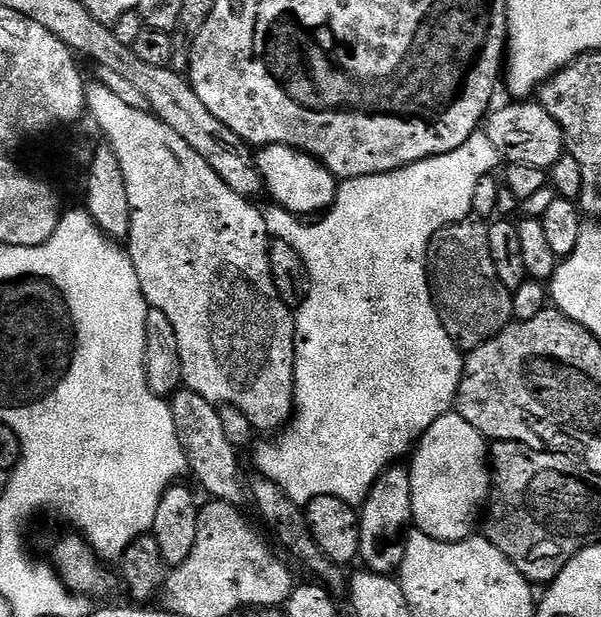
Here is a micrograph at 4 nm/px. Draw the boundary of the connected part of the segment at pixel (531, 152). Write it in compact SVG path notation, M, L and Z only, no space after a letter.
M513 101L510 104L510 107L501 107L498 111L496 108L484 124L483 130L487 137L491 137L491 145L495 145L506 164L518 163L542 169L553 167L555 161L566 154L565 134L555 117L551 117L537 101Z

